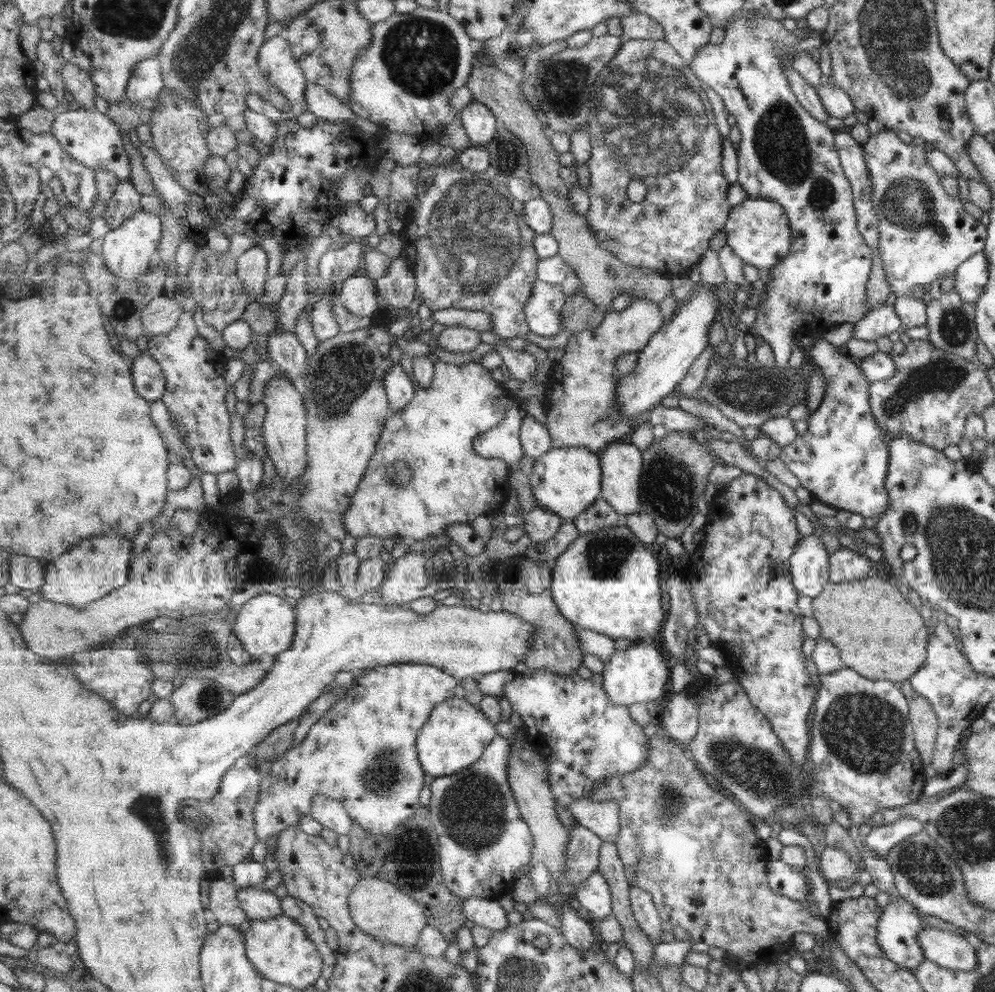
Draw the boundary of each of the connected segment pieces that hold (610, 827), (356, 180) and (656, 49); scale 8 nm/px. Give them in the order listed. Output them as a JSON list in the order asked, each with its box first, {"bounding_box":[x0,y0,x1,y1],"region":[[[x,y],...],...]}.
[{"bounding_box":[569,800,621,844],"region":[[[575,800],[569,807],[572,816],[603,840],[616,844],[621,830],[621,813],[617,801],[607,803]]]},{"bounding_box":[221,118,423,251],"region":[[[297,118],[284,120],[278,125],[278,135],[272,151],[260,158],[258,165],[254,167],[253,174],[247,177],[247,182],[240,194],[232,196],[227,220],[222,223],[221,233],[227,238],[235,234],[247,234],[255,242],[255,246],[261,247],[261,240],[265,238],[276,239],[287,251],[292,244],[304,241],[305,226],[311,221],[329,225],[331,213],[339,209],[341,205],[357,205],[364,197],[363,190],[369,184],[372,194],[381,200],[403,202],[409,205],[409,209],[417,203],[418,186],[421,184],[421,170],[423,165],[405,166],[395,162],[391,157],[383,155],[380,148],[380,134],[371,136],[356,127],[352,121],[340,121],[334,123],[317,118],[312,127],[303,128]]]},{"bounding_box":[587,39,731,276],"region":[[[623,39],[621,48],[617,56],[607,65],[597,79],[597,87],[594,89],[593,104],[594,114],[587,124],[589,140],[591,140],[591,158],[587,162],[590,173],[590,210],[587,225],[591,227],[591,232],[595,240],[599,242],[601,248],[609,250],[615,258],[621,259],[628,265],[648,268],[664,276],[675,276],[687,274],[691,265],[696,264],[703,252],[708,247],[708,242],[712,235],[719,232],[729,218],[731,206],[727,203],[727,188],[729,184],[723,180],[721,174],[721,135],[716,129],[714,116],[704,93],[703,85],[698,81],[698,77],[691,70],[690,62],[679,56],[674,46],[666,40],[633,40]]]}]

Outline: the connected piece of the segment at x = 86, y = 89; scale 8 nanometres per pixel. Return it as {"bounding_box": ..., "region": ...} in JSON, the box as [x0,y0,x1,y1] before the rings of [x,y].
{"bounding_box":[62,61,98,111],"region":[[[67,61],[62,68],[62,79],[82,110],[95,111],[95,96],[98,95],[98,91],[90,71]]]}

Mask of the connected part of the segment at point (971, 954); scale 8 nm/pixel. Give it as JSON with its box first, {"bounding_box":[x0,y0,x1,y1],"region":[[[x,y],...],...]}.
{"bounding_box":[917,927,976,971],"region":[[[923,927],[920,931],[917,943],[925,959],[951,970],[970,971],[976,967],[975,949],[970,939],[933,927]]]}

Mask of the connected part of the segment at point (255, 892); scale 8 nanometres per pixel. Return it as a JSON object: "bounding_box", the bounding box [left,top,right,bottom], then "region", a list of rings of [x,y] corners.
{"bounding_box":[238,886,283,920],"region":[[[259,886],[240,888],[238,901],[250,920],[267,920],[283,914],[281,899]]]}

